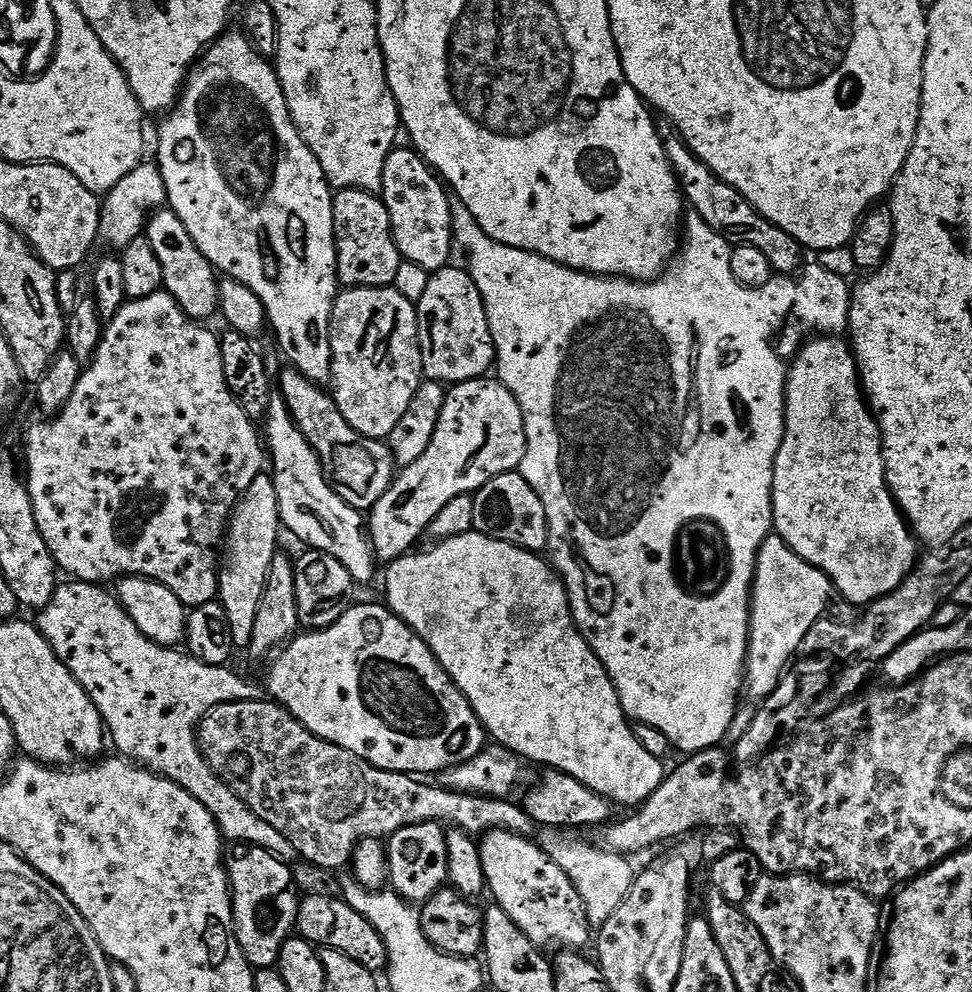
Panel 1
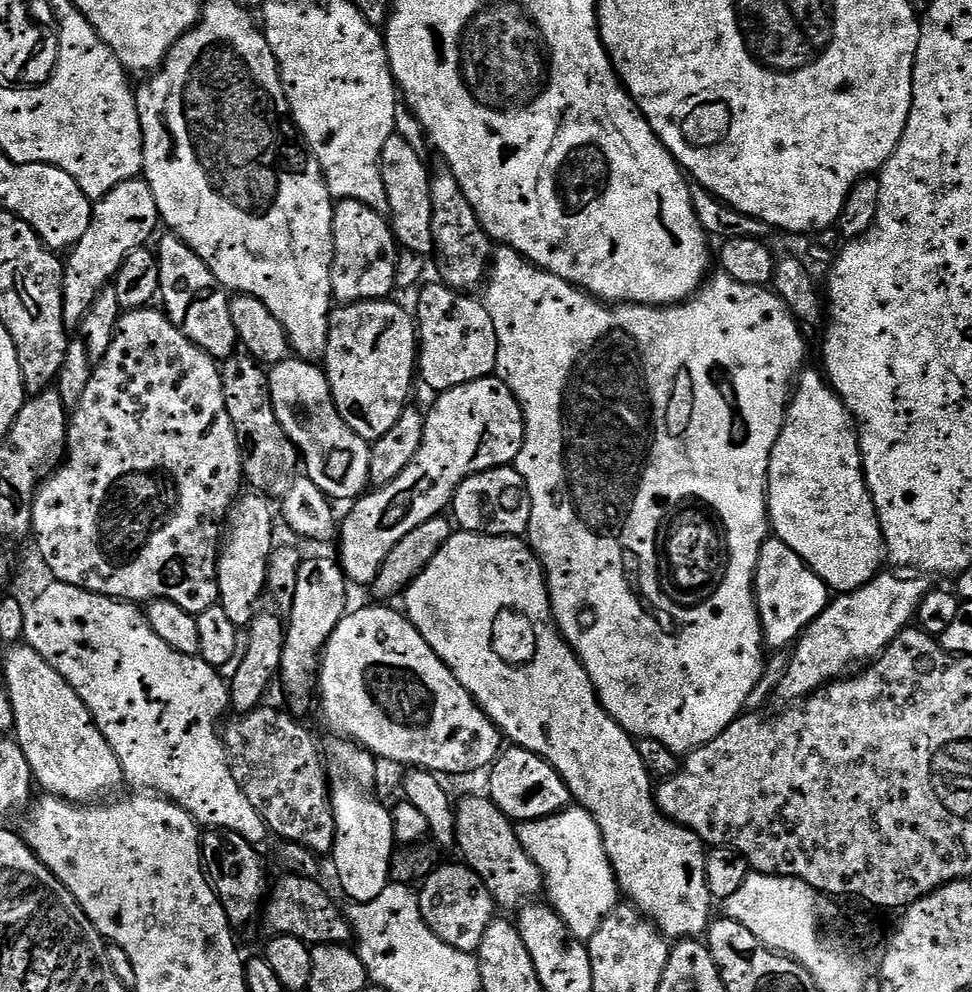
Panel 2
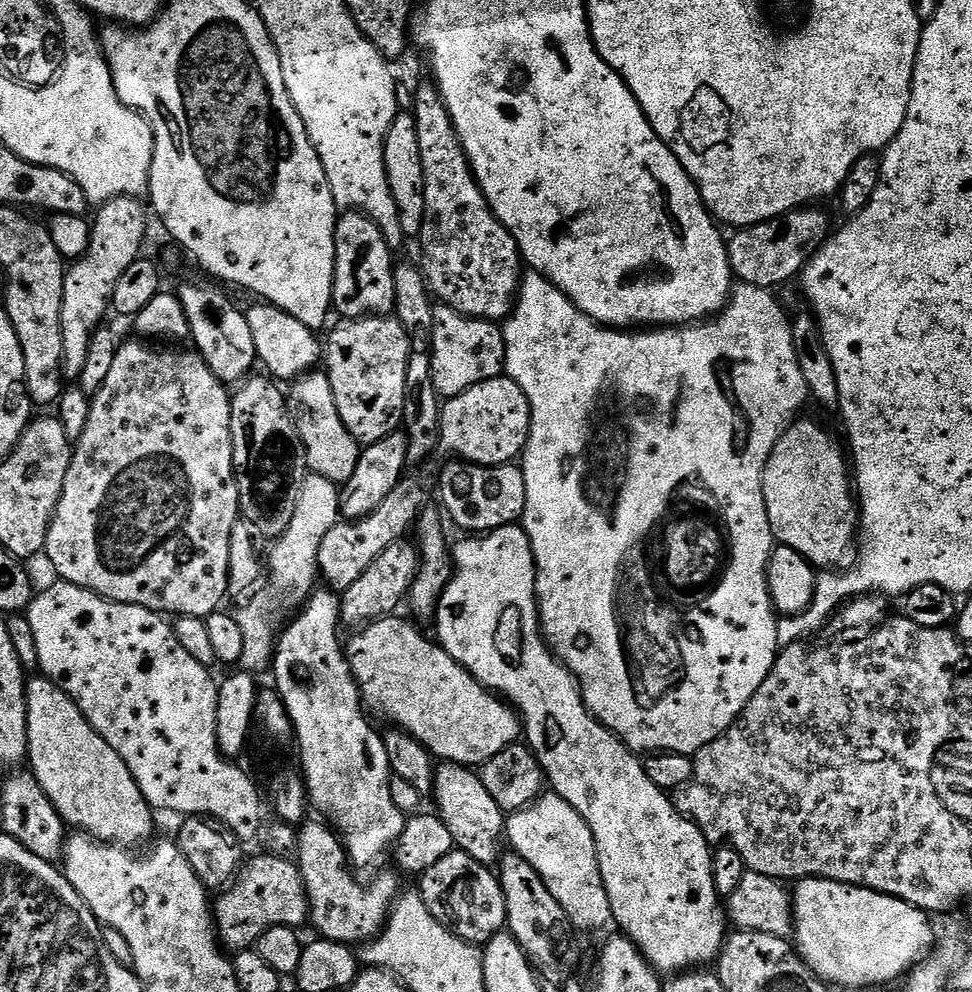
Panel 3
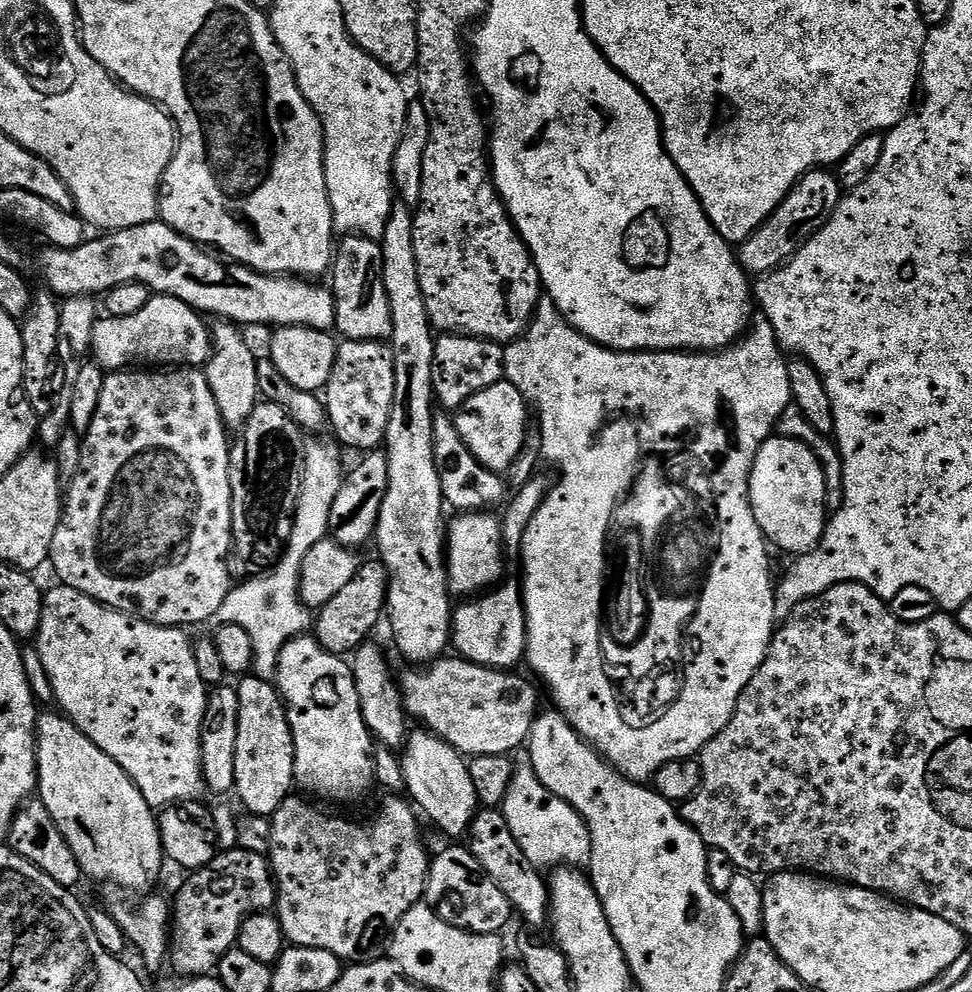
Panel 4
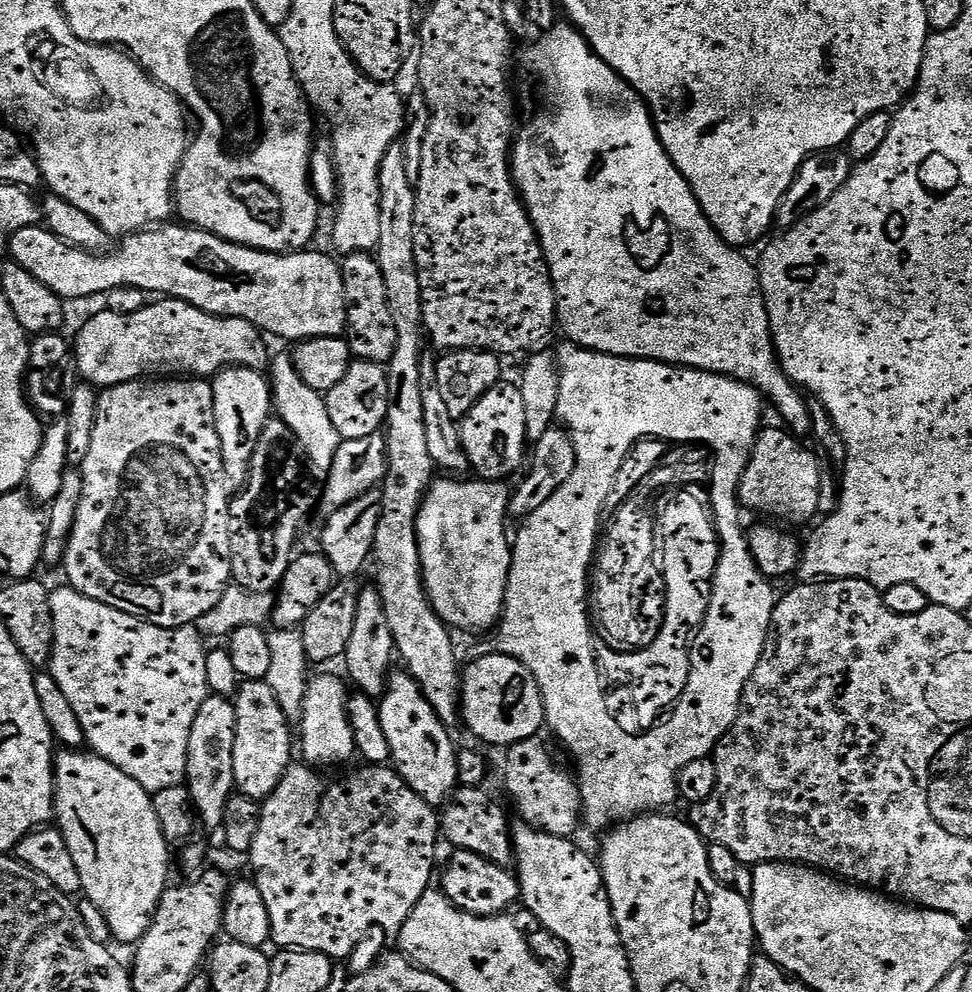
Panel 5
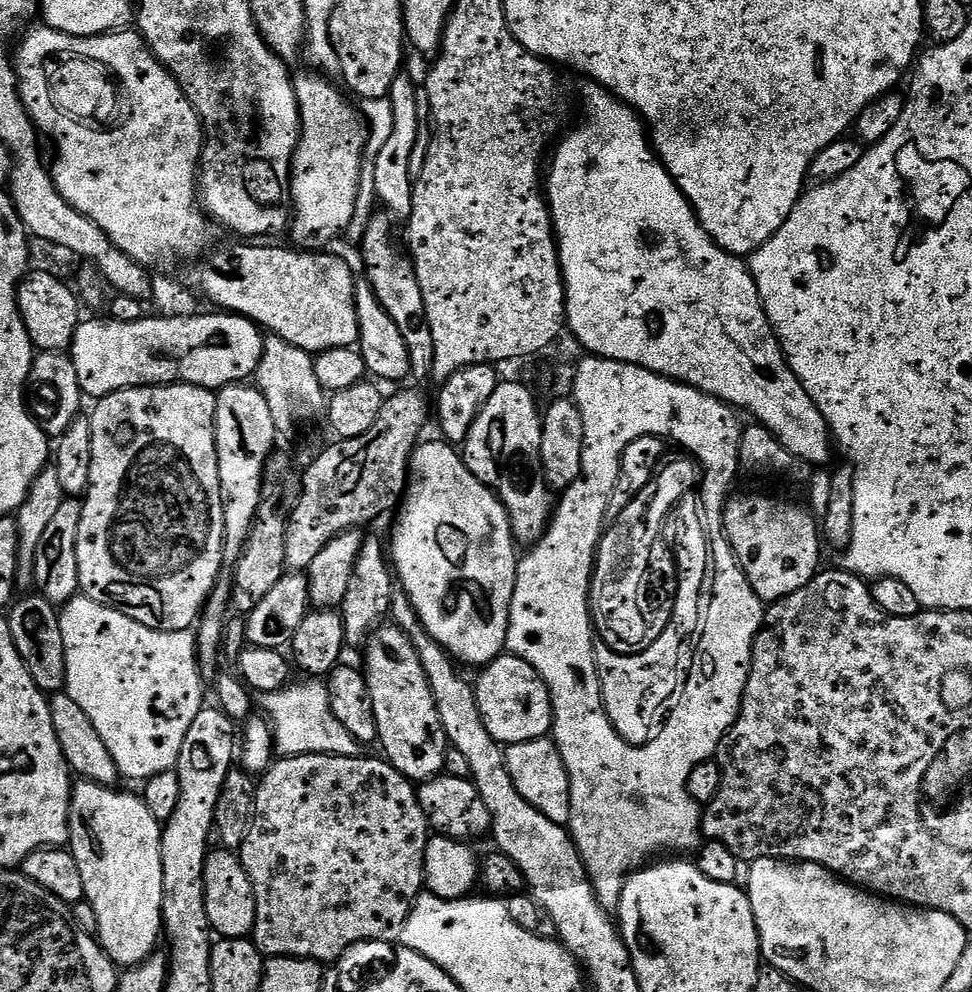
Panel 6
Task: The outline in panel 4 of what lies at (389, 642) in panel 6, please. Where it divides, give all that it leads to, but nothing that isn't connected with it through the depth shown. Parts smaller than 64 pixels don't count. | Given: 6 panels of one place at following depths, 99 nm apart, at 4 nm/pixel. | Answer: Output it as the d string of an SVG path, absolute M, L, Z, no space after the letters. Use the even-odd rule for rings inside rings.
M427 730L419 731L409 731L400 756L407 795L411 803L425 817L428 815L446 835L467 837L480 804L478 794L474 794L468 760L455 748L451 748L442 737Z

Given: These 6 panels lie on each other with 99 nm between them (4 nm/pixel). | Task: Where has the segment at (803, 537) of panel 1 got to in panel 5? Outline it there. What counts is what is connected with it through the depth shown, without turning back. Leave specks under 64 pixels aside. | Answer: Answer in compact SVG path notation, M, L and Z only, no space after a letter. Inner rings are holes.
M765 427L757 436L752 457L740 479L738 500L745 509L757 508L768 516L804 524L820 508L820 464L795 435L780 428Z

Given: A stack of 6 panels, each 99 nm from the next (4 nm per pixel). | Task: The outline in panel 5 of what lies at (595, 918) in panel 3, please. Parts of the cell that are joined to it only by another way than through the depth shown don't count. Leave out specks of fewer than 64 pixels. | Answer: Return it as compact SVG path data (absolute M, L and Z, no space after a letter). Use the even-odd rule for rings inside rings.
M533 738L511 745L504 760L504 784L516 803L519 815L536 828L555 836L573 835L572 831L582 824L580 785L573 773L560 768L552 752L543 744L543 739Z

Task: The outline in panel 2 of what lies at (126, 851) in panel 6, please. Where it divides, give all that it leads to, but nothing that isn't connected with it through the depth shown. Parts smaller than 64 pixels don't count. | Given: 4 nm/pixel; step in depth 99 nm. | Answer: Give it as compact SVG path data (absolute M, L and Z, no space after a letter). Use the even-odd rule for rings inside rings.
M16 646L11 650L13 652L4 660L2 679L4 679L8 687L8 697L10 698L10 706L14 714L14 739L17 744L22 746L22 754L26 754L26 762L30 762L33 781L39 787L41 784L44 787L43 791L47 795L56 796L59 800L70 800L74 804L90 804L112 794L107 794L107 792L112 792L119 784L123 785L125 783L124 771L114 754L114 750L110 746L110 742L106 742L102 730L98 730L98 726L94 722L94 718L90 714L86 702L82 702L82 698L78 698L78 694L74 694L74 686L70 686L70 682L66 682L66 678L62 678L62 674L58 674L58 670L54 670L54 666L50 666L50 662L46 662L46 658L42 658L42 654L38 654L33 648L27 646Z

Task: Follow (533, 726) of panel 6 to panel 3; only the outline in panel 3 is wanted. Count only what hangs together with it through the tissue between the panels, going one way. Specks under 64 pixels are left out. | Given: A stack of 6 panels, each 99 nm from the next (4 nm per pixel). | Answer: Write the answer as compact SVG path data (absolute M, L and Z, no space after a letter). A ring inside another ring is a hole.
M399 615L386 616L368 627L359 629L346 644L346 659L352 668L352 677L360 688L360 698L369 713L384 711L397 729L413 736L437 761L465 766L479 766L494 754L517 743L522 736L522 720L501 697L482 687L461 664L454 662L439 643L427 640L415 623L399 620Z

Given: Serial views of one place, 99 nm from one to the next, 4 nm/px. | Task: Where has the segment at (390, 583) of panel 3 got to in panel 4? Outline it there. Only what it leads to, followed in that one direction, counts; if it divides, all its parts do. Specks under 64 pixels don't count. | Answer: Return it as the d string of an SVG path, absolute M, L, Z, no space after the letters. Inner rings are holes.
M365 559L360 565L358 574L354 574L354 578L350 578L350 582L344 587L339 594L334 594L334 598L330 598L330 602L326 602L326 606L322 606L314 616L314 635L316 641L326 649L330 654L335 656L347 657L356 651L361 644L369 639L368 636L376 628L376 623L381 623L382 617L386 612L388 602L388 572L379 559Z

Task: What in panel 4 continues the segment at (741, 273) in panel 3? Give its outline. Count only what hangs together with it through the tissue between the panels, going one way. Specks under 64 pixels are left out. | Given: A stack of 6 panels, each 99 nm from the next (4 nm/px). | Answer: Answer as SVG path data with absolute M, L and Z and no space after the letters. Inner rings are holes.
M823 167L812 169L792 187L790 194L786 194L786 198L776 207L774 214L770 214L770 218L766 218L766 222L762 222L762 226L758 226L758 230L754 230L754 234L750 234L750 238L746 238L744 243L739 245L740 265L744 267L745 272L756 278L775 272L777 268L787 264L788 259L813 234L822 230L822 226L826 226L826 222L840 205L841 199L839 175Z

